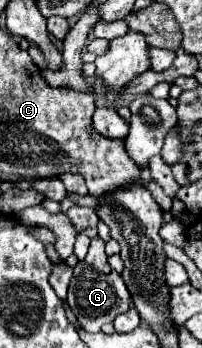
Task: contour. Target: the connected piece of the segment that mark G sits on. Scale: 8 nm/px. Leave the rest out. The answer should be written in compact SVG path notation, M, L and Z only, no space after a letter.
M100 238L92 240L88 256L74 266L74 276L72 276L72 282L68 288L66 302L86 332L100 332L102 324L112 322L118 314L126 312L132 306L130 292L126 290L122 276L110 268L106 252L104 252L104 242Z

